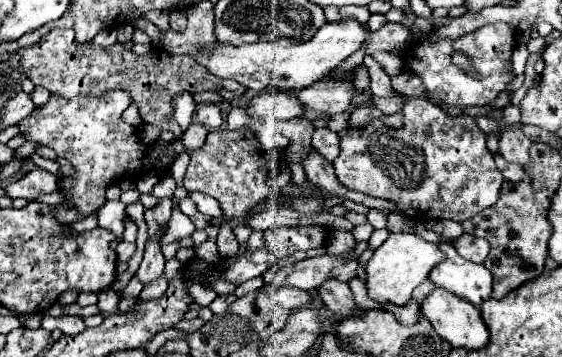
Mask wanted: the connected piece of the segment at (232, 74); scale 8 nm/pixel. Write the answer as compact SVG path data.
M340 18L338 22L328 22L324 24L316 36L310 42L302 42L302 44L294 44L294 46L280 46L278 42L258 42L258 44L246 44L246 46L230 46L230 44L222 44L222 42L214 42L210 48L198 48L196 54L196 62L200 66L204 66L210 74L218 76L218 78L232 78L240 84L244 84L248 90L264 90L264 88L280 88L280 90L302 90L308 88L310 84L318 82L322 76L326 76L328 72L332 72L338 64L342 64L350 54L354 54L356 50L360 50L360 46L366 40L366 24L358 22L356 18Z

